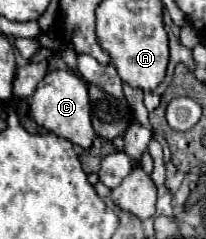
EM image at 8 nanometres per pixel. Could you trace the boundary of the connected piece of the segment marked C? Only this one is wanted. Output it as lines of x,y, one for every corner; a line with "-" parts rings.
49,71
37,85
37,91
31,99
31,115
37,125
45,127
49,133
57,137
69,139
73,145
81,145
83,149
91,147
95,139
95,131
91,127
91,111
89,111
89,95
87,85
71,71

